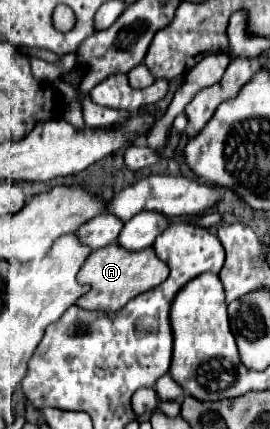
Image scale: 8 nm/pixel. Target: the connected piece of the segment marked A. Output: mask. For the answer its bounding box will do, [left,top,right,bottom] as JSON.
[76,244,168,312]

